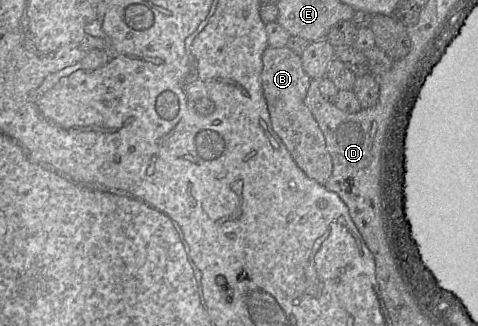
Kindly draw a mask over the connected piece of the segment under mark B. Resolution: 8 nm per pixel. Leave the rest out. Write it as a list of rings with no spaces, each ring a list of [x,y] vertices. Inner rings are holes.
[[[268,46],[262,54],[261,86],[274,132],[298,167],[311,179],[323,185],[333,170],[325,138],[312,113],[305,105],[311,78],[302,68],[300,57],[285,47]]]

